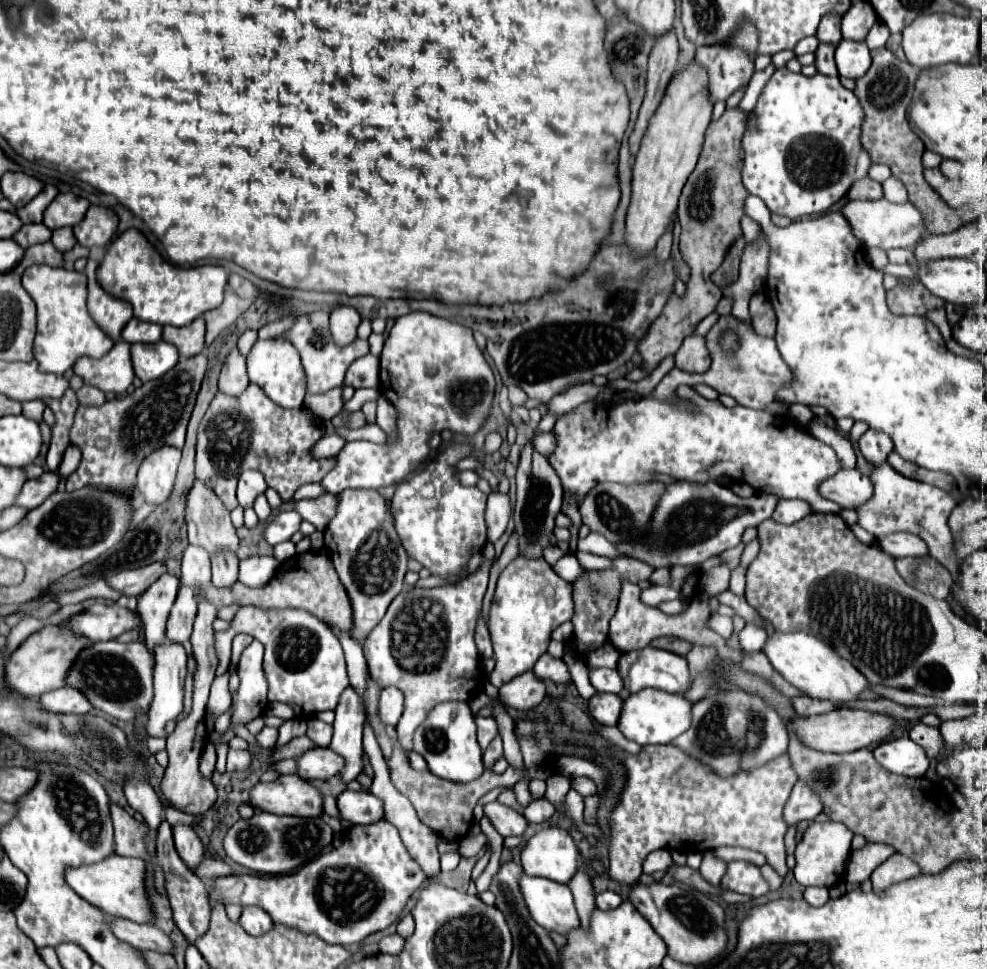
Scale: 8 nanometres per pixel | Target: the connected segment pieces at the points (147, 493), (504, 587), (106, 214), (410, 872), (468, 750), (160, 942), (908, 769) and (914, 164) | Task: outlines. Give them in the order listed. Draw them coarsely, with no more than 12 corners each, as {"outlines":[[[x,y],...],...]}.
{"outlines":[[[164,447],[140,465],[136,489],[158,507],[174,489],[180,457]],[[544,557],[498,577],[490,637],[500,687],[534,667],[572,617]],[[92,205],[74,227],[84,247],[106,247],[118,227],[118,217]],[[388,821],[286,875],[228,875],[210,905],[354,945],[426,881]],[[468,703],[436,705],[414,749],[446,781],[484,773]],[[112,917],[110,931],[140,951],[172,953],[154,925]],[[912,739],[880,743],[874,759],[894,775],[922,777],[928,757]],[[888,49],[856,79],[862,143],[904,183],[930,233],[966,217],[926,183],[906,121],[920,69]]]}

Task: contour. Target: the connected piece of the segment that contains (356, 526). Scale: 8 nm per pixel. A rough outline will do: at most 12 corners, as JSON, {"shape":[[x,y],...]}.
{"shape":[[346,489],[324,547],[364,643],[402,591],[408,555],[386,501]]}

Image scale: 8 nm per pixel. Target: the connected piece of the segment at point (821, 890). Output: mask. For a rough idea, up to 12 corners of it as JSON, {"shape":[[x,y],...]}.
{"shape":[[808,887],[804,899],[812,907],[820,907],[828,901],[826,887]]}

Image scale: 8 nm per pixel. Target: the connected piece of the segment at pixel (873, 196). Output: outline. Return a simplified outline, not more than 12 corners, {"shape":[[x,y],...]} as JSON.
{"shape":[[870,177],[848,191],[850,199],[882,199],[882,185]]}

